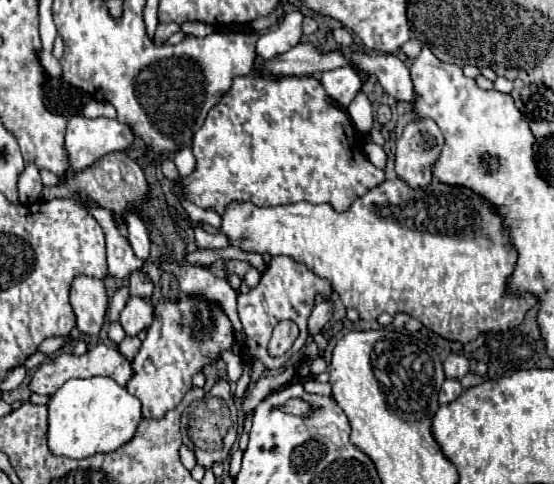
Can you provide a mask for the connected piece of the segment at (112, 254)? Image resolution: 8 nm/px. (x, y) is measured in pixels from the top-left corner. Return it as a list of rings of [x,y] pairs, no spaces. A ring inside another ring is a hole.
[[[86,199],[84,207],[104,229],[108,277],[124,279],[134,271],[140,270],[146,261],[142,261],[135,256],[127,238],[123,237],[116,227],[112,213],[108,209],[100,207],[94,199]]]

